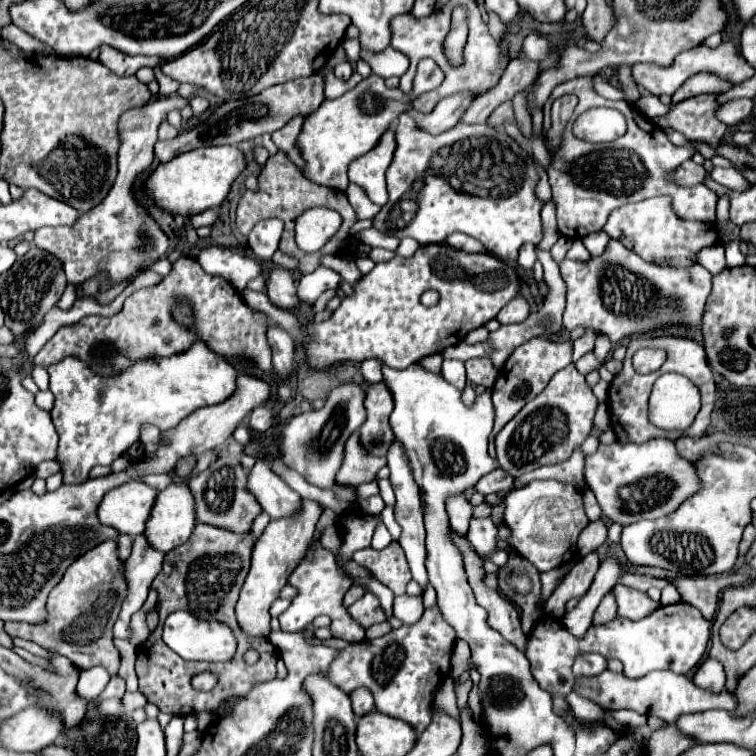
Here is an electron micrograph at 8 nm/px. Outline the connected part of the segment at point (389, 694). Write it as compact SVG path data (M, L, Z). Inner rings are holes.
M433 605L425 609L423 617L413 625L401 625L383 637L369 639L369 645L351 643L345 649L337 651L329 667L329 677L345 693L367 687L375 697L377 711L407 721L417 731L417 735L421 735L431 723L435 689L451 671L449 659L455 639L457 633L443 619L441 609Z

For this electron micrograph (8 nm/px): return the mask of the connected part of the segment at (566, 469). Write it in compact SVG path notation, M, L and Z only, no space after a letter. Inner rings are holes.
M577 449L575 455L565 463L559 463L559 465L553 465L553 467L541 467L537 471L531 471L531 473L525 473L525 475L517 477L513 489L523 487L533 479L557 479L557 481L565 481L565 483L571 483L571 485L581 489L581 481L583 481L583 455L581 455L581 449Z

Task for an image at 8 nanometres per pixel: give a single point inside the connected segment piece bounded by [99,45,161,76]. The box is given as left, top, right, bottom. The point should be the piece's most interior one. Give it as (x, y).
(124, 65)

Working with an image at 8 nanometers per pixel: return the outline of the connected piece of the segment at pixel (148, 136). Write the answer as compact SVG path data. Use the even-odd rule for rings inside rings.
M159 97L143 107L129 109L119 119L119 175L109 195L91 211L81 213L71 227L41 227L35 231L35 245L43 251L57 255L63 261L67 281L81 285L97 271L107 271L113 283L135 273L139 267L149 265L165 257L169 239L157 227L157 223L143 213L143 207L133 197L133 185L137 177L149 173L153 163L153 145L157 141L157 127L171 109L183 109L189 101L183 97Z

